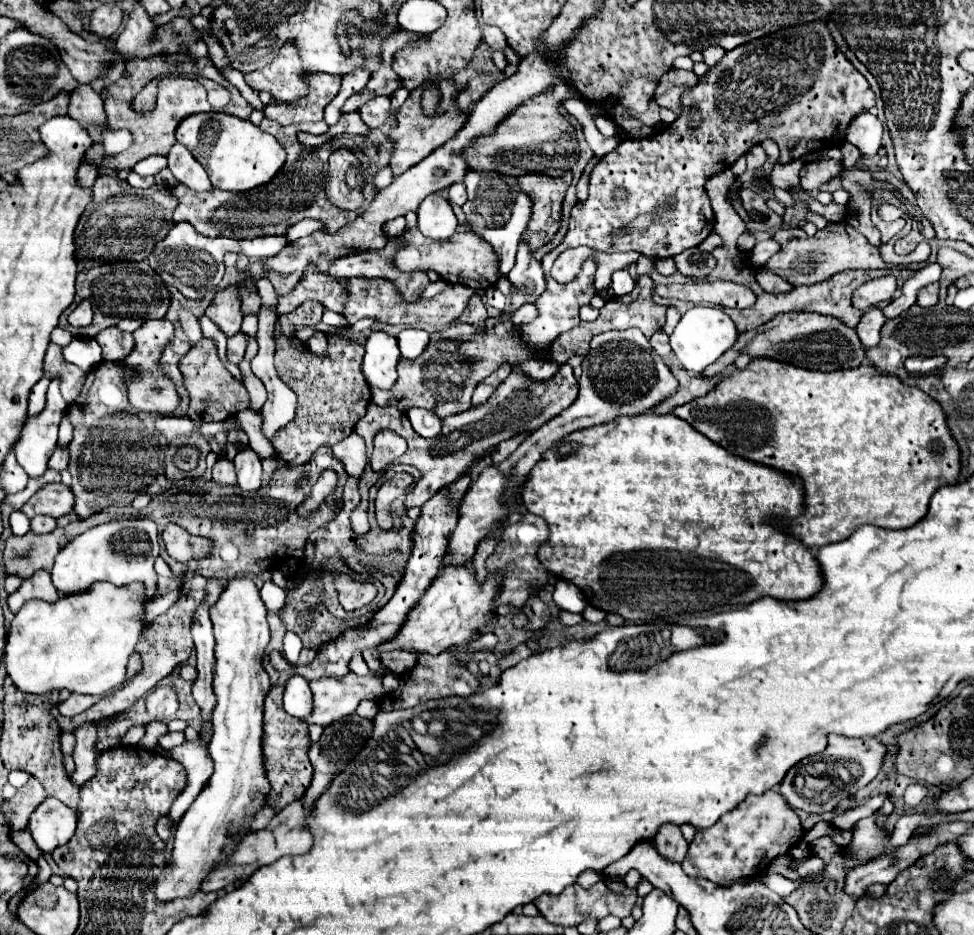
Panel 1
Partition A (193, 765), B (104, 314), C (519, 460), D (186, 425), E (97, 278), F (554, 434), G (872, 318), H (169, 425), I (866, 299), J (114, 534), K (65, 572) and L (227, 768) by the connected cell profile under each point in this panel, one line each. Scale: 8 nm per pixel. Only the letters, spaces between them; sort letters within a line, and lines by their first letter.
A
B E
C F
D H
G
I
J K
L

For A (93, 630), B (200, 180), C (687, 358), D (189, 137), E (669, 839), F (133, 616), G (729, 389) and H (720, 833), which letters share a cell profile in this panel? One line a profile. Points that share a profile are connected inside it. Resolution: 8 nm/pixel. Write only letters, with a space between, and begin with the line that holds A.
A F
B
C
D
E
G
H

